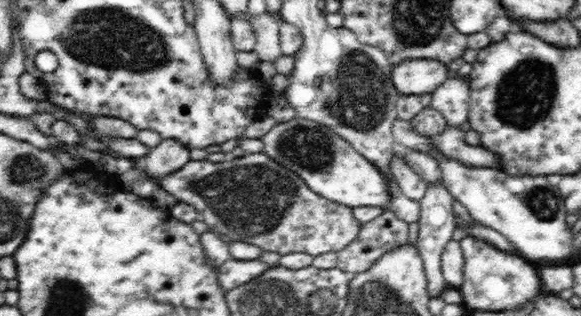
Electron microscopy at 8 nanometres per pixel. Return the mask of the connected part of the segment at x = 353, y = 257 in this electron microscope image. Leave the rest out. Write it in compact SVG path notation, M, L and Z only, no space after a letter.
M383 209L381 216L377 216L375 220L361 223L357 238L338 252L336 267L352 275L359 274L369 270L369 266L375 264L387 250L393 250L395 246L401 246L407 240L409 240L409 225L399 220L390 210Z

